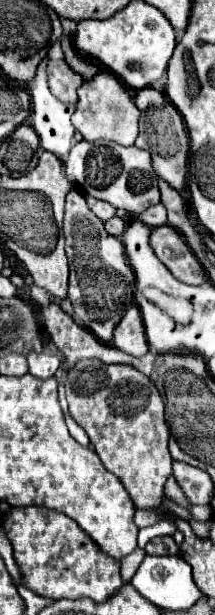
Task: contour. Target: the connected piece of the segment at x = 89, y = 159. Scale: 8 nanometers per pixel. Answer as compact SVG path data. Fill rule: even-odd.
M81 140L69 152L65 162L67 178L73 180L87 196L105 200L115 208L123 208L129 214L141 214L145 208L159 204L159 176L153 172L151 156L137 146L119 146L115 142L87 142Z

